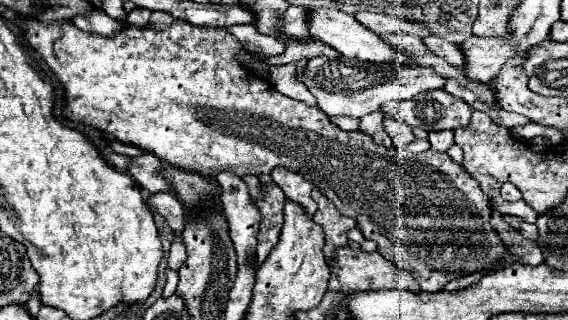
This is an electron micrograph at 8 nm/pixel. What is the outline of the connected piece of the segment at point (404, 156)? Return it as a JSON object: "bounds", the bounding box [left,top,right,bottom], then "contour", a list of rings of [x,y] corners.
{"bounds":[24,20,514,292],"contour":[[[26,20],[24,24],[26,30],[26,40],[30,42],[32,48],[36,48],[42,58],[46,60],[46,64],[50,66],[50,70],[58,76],[58,80],[62,82],[64,90],[66,90],[66,118],[74,120],[74,122],[82,122],[82,124],[92,124],[98,130],[114,136],[116,140],[124,142],[124,144],[134,144],[158,158],[162,158],[164,162],[188,170],[188,172],[196,172],[200,176],[216,176],[220,172],[232,172],[234,176],[242,178],[246,174],[270,174],[276,166],[286,166],[294,172],[300,172],[306,180],[310,180],[336,208],[340,214],[354,218],[358,222],[358,228],[362,230],[364,238],[370,238],[378,244],[378,252],[388,258],[390,262],[394,262],[398,268],[410,272],[416,282],[420,284],[420,290],[426,292],[438,292],[444,288],[446,282],[450,280],[458,280],[466,274],[474,274],[474,272],[482,272],[482,270],[492,270],[498,264],[512,264],[514,254],[508,250],[506,244],[502,244],[498,232],[492,228],[490,224],[490,200],[488,194],[484,194],[484,190],[476,184],[476,180],[472,176],[468,176],[468,172],[456,164],[446,152],[438,152],[438,150],[428,150],[422,154],[408,154],[406,150],[398,150],[398,148],[384,148],[380,144],[376,144],[368,134],[364,132],[346,132],[340,130],[336,124],[330,122],[330,118],[320,112],[320,108],[316,106],[308,106],[306,102],[288,98],[284,94],[280,94],[276,88],[270,86],[270,82],[254,76],[252,70],[248,70],[240,60],[238,60],[238,52],[242,50],[242,44],[238,38],[234,38],[228,30],[224,28],[200,28],[200,26],[192,26],[184,20],[174,20],[174,24],[168,30],[156,32],[152,28],[136,28],[136,26],[126,26],[124,32],[120,32],[114,38],[104,38],[104,36],[92,36],[88,32],[82,32],[80,28],[76,28],[74,24],[40,24],[38,20]]]}

